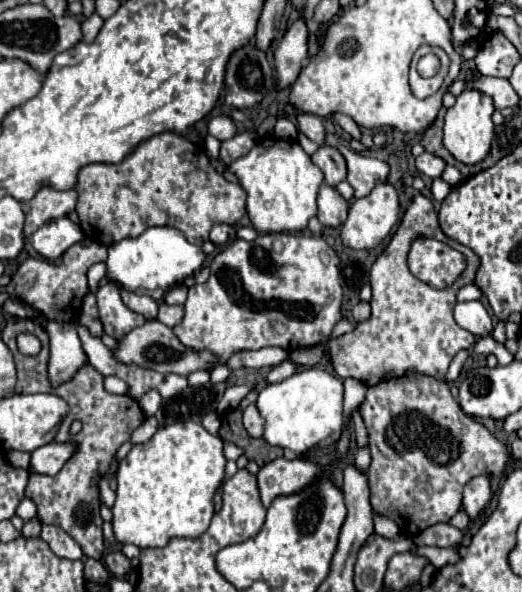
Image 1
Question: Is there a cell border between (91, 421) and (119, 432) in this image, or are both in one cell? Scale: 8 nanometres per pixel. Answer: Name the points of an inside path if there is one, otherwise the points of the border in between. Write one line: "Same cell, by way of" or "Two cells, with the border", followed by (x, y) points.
Same cell, by way of (119, 427)

